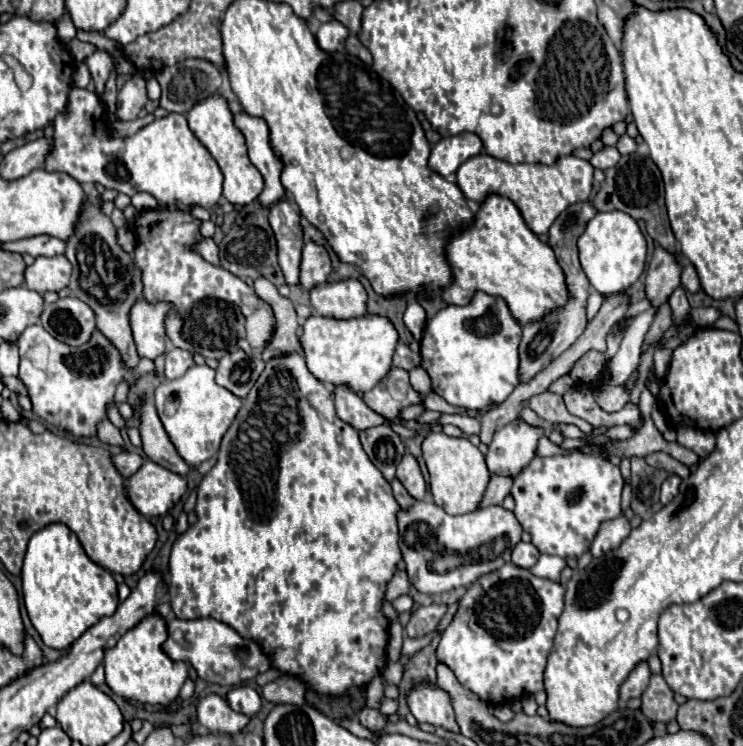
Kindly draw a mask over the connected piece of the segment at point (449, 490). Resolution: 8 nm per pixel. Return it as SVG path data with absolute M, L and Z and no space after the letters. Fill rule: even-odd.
M430 432L424 438L422 454L430 472L430 492L438 506L442 506L450 514L466 514L480 506L484 488L490 480L490 472L482 452L474 444L470 444L468 438L450 438L444 432Z

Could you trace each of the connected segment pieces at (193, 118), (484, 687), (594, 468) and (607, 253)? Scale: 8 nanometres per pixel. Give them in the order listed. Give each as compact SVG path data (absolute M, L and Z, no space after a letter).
M216 94L198 102L188 112L188 124L190 124L190 130L196 134L196 138L208 148L208 152L218 162L218 166L224 174L224 194L222 196L234 206L248 206L250 202L254 202L264 188L264 178L260 176L256 166L248 160L244 136L232 122L232 112L228 110L228 102Z
M512 562L478 578L460 598L460 608L442 632L436 660L452 668L458 682L492 704L544 690L544 668L562 614L564 586L536 578Z
M570 450L550 458L536 456L514 478L514 516L518 518L520 526L530 532L532 544L542 554L578 558L590 548L600 522L620 516L622 486L624 480L620 468L600 454Z
M598 212L578 238L580 264L590 284L604 296L628 290L644 270L646 264L646 238L634 218L626 212Z

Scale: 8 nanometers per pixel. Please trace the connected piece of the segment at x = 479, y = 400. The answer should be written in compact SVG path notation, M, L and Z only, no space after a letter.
M476 292L468 306L454 306L440 310L424 328L424 336L420 342L422 368L432 378L432 390L440 394L448 404L458 408L486 408L494 402L504 402L512 390L518 386L518 344L520 344L522 328L512 318L506 302L502 298L488 296L484 292Z

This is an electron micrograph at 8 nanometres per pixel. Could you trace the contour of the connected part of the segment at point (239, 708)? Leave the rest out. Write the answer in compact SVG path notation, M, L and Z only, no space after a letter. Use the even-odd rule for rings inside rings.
M250 686L234 688L232 692L228 692L226 702L234 712L240 712L240 714L246 714L246 716L256 716L262 708L260 694Z

